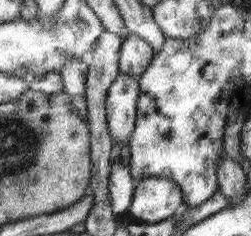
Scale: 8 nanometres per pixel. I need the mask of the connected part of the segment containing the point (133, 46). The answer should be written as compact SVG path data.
M129 33L120 46L119 69L120 73L133 76L137 81L152 63L155 54L149 41Z

